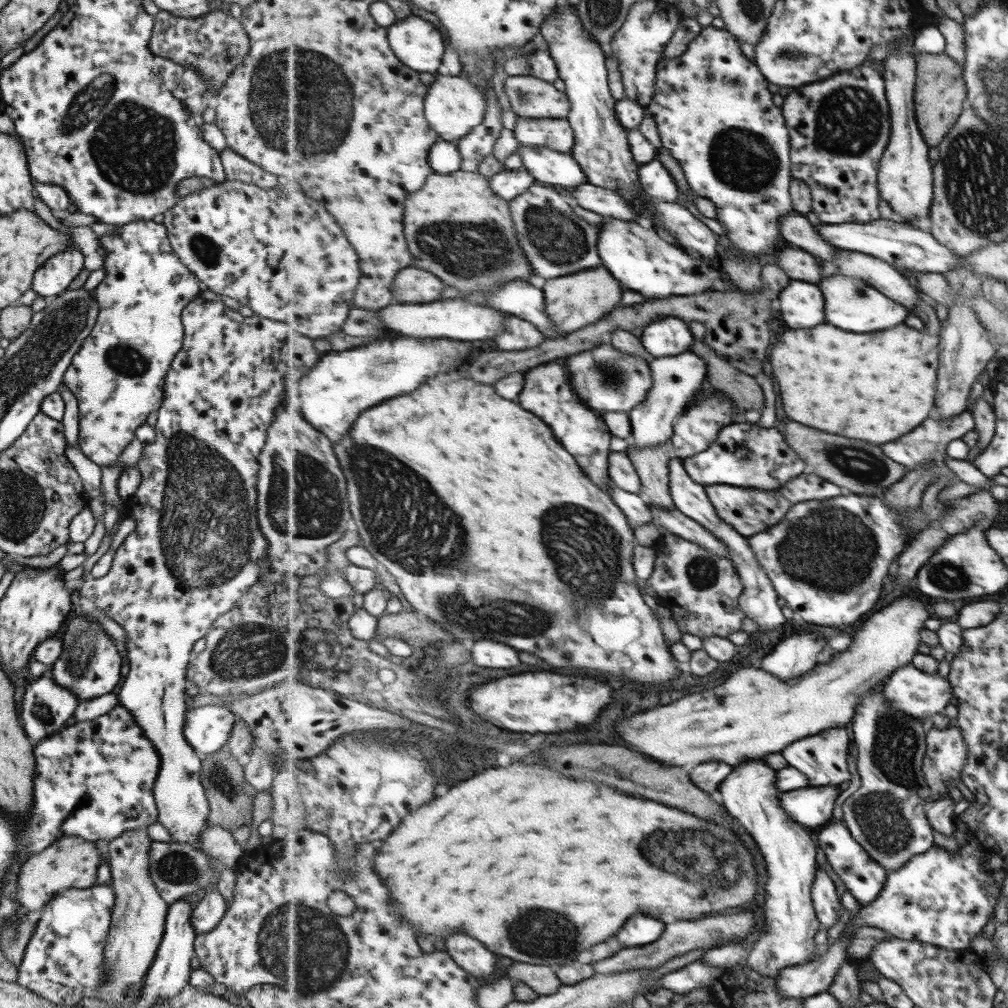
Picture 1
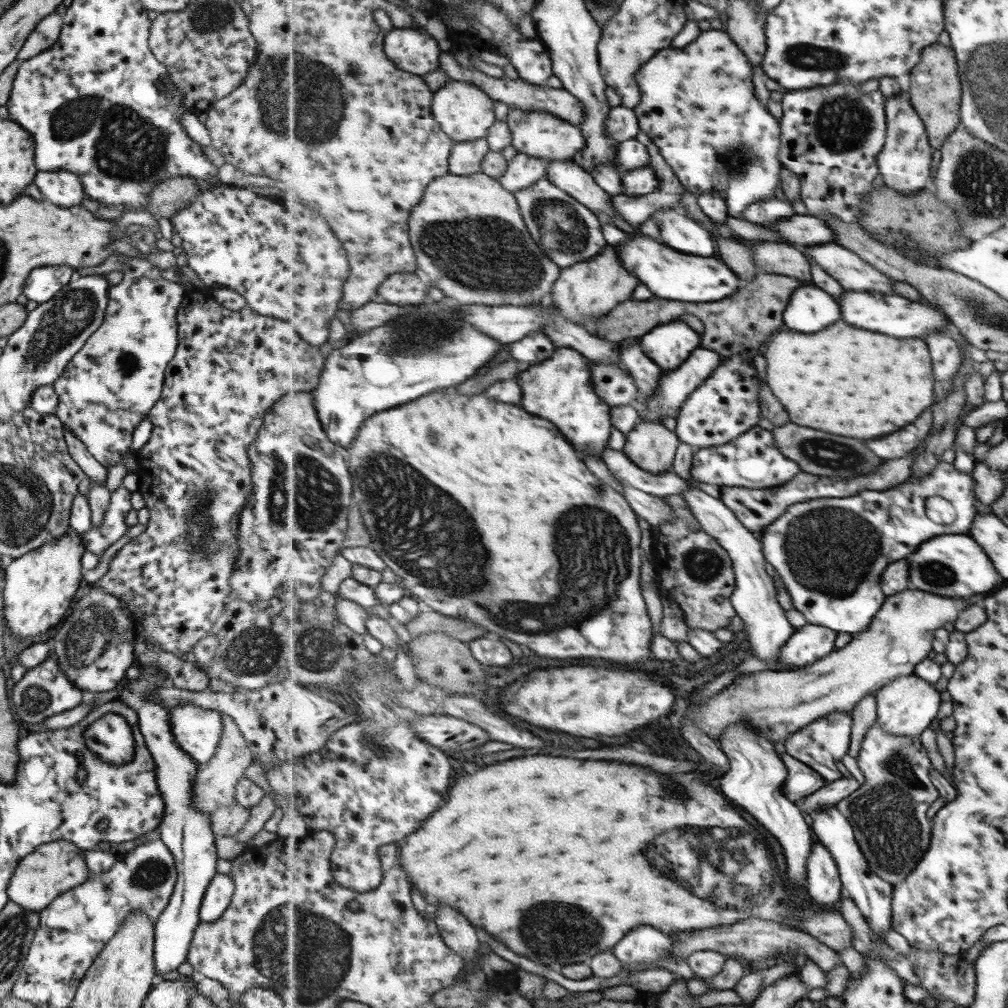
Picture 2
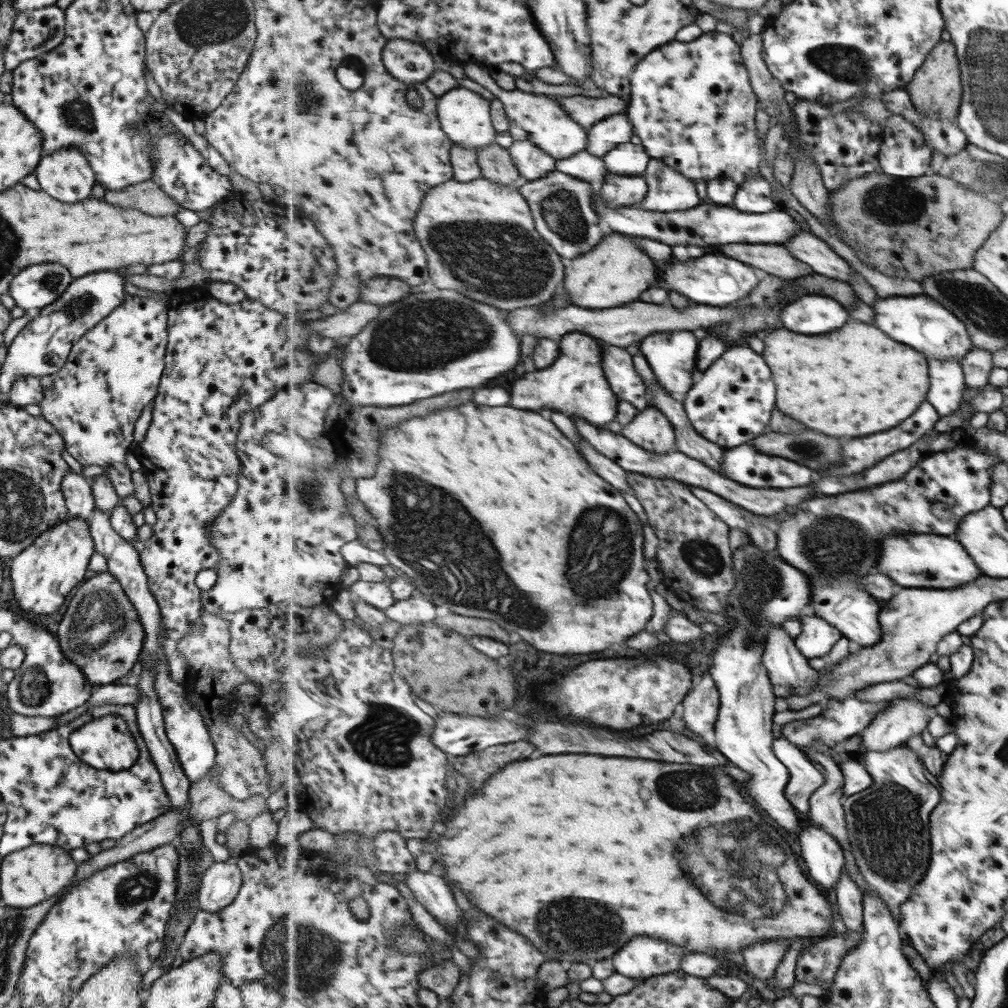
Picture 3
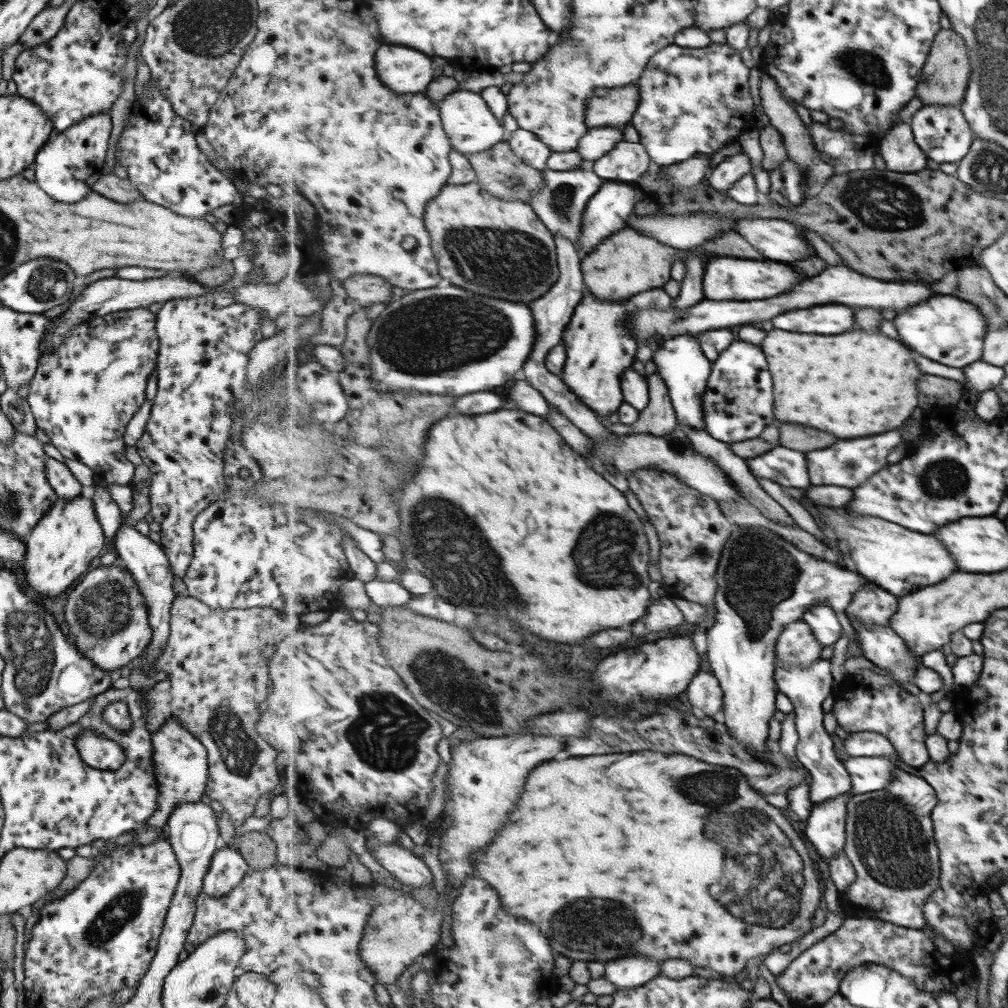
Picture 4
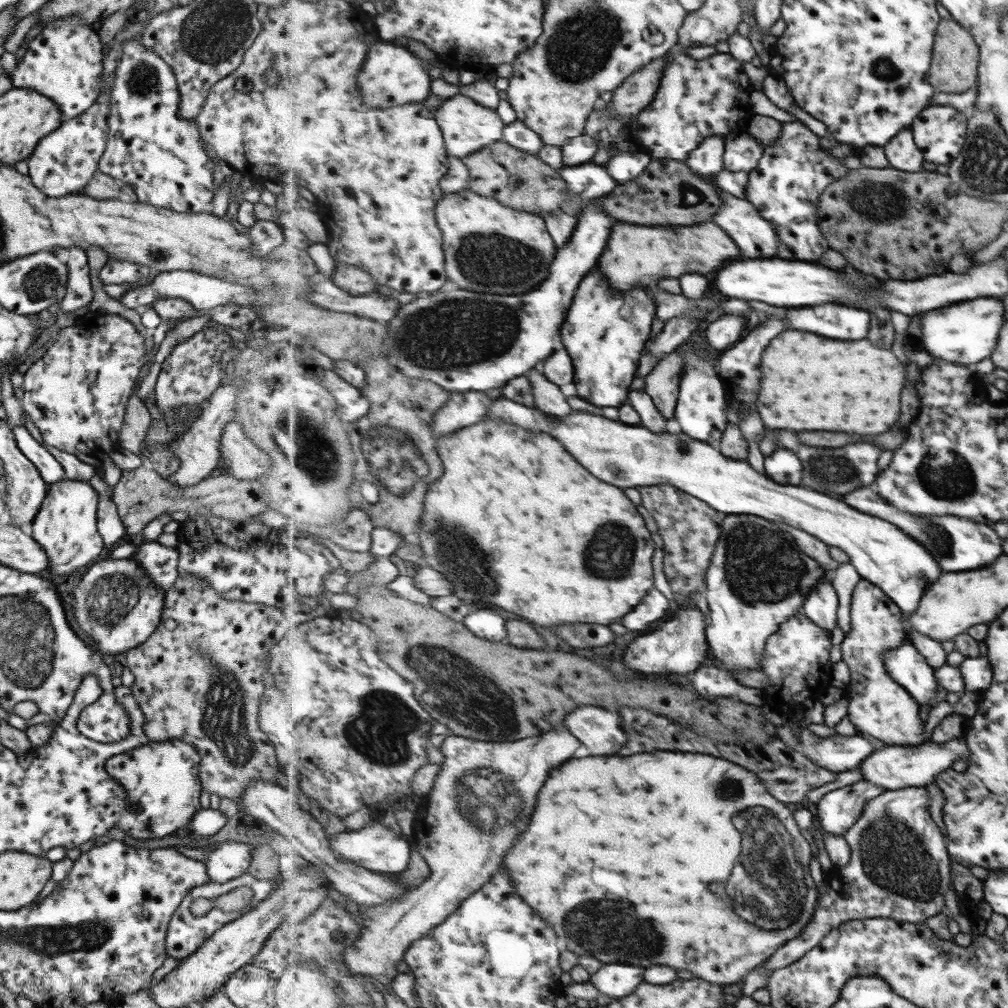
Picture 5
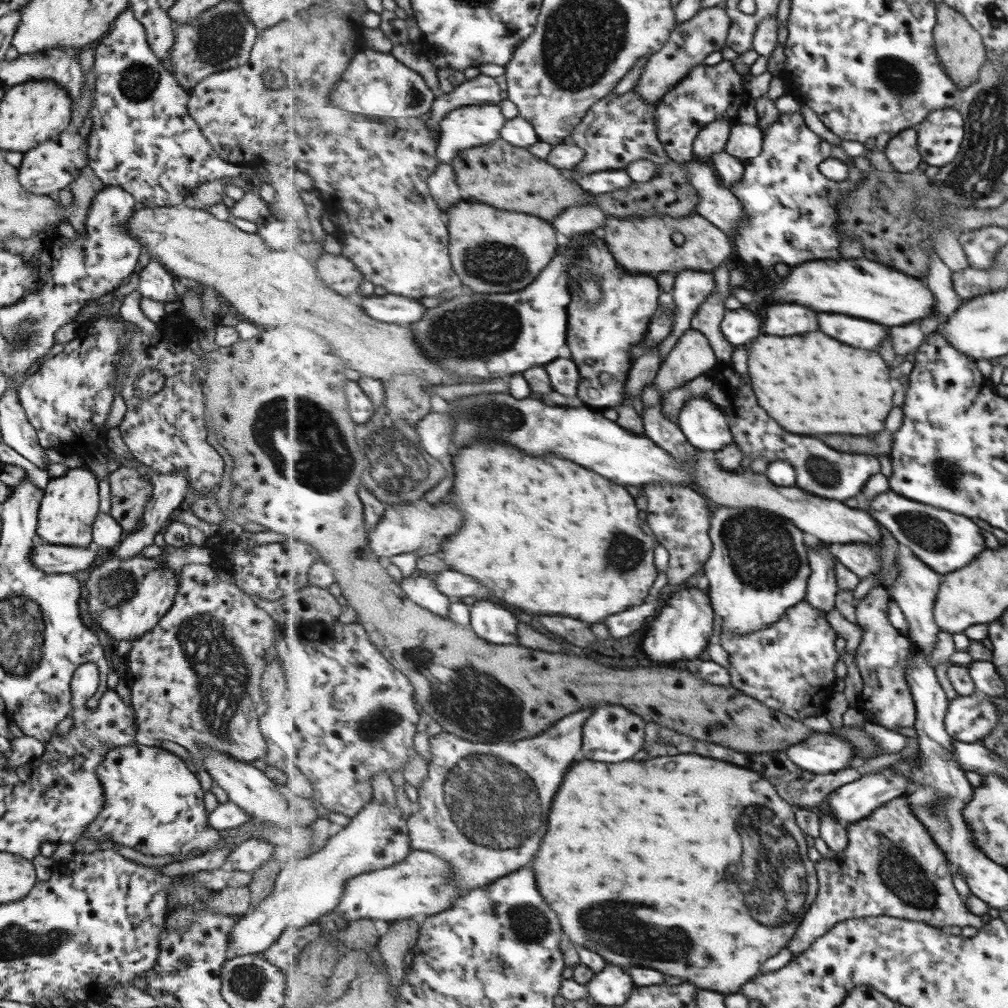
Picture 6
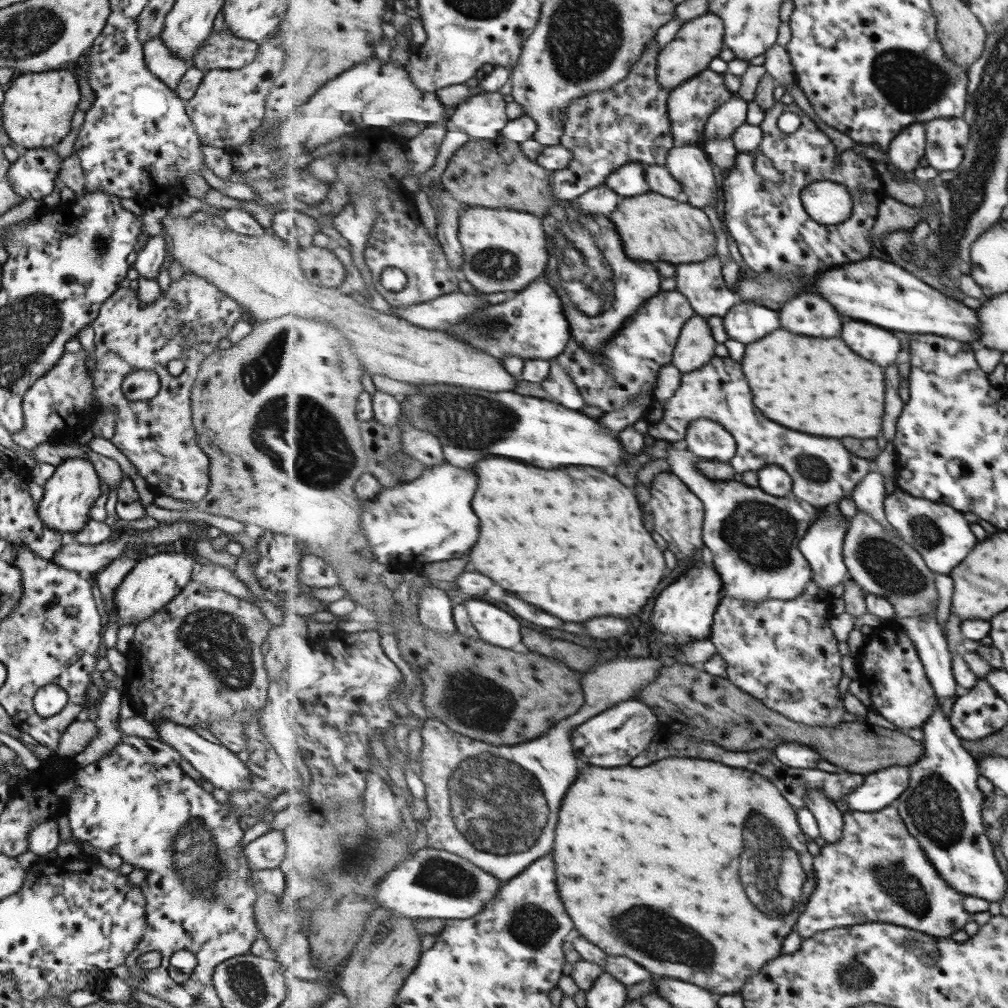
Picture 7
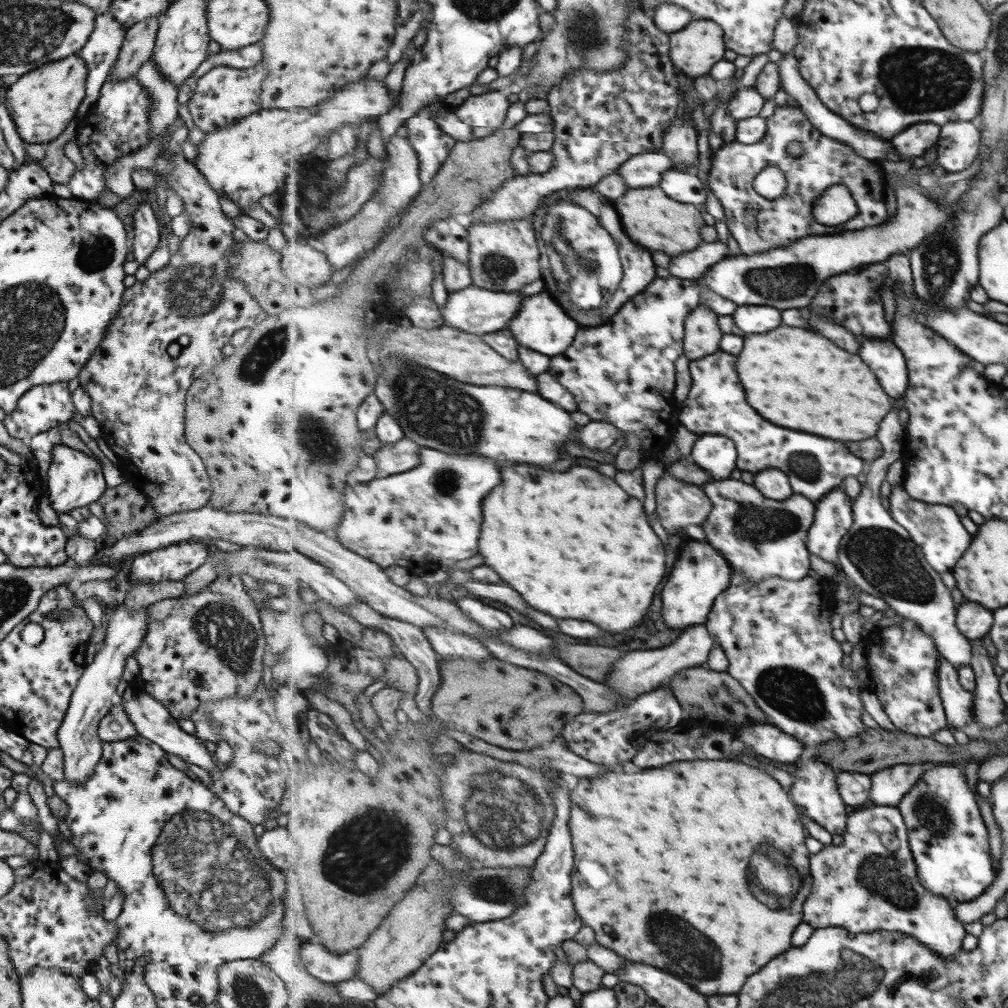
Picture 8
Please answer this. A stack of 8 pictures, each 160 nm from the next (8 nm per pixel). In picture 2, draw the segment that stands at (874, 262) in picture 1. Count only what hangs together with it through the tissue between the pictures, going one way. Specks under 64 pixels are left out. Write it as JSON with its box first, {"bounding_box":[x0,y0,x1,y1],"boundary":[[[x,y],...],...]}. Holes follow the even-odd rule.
{"bounding_box":[806,241,896,294],"boundary":[[[835,241],[807,246],[806,252],[812,256],[812,260],[825,269],[825,272],[833,275],[846,290],[896,294],[892,286],[895,280]]]}

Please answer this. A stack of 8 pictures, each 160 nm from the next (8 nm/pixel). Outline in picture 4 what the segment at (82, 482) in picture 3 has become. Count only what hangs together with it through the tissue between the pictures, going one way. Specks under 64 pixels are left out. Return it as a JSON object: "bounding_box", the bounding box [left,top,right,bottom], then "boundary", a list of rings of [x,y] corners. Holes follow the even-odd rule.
{"bounding_box":[44,455,82,500],"boundary":[[[45,455],[44,475],[47,484],[53,489],[57,497],[71,500],[77,495],[81,495],[82,485],[73,478],[73,475],[65,466],[65,463]]]}

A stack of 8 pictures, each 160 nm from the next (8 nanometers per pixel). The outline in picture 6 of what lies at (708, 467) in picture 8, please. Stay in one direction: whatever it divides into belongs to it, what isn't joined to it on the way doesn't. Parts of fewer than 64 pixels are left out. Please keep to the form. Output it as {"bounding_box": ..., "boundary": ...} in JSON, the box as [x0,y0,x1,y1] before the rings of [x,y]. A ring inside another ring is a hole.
{"bounding_box":[679,396,735,451],"boundary":[[[695,396],[686,402],[679,426],[698,450],[722,451],[735,439],[729,417],[707,396]]]}

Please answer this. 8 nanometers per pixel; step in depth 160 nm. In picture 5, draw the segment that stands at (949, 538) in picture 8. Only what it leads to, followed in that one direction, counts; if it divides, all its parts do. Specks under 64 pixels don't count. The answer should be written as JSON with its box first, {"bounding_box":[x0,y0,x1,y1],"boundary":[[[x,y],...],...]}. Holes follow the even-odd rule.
{"bounding_box":[841,487,1001,573],"boundary":[[[859,487],[851,494],[843,494],[841,498],[843,498],[843,502],[861,512],[871,513],[871,516],[882,517],[883,520],[897,524],[899,528],[903,529],[903,532],[909,533],[915,540],[918,540],[919,544],[927,544],[927,548],[931,550],[935,560],[939,560],[945,573],[975,570],[975,568],[987,566],[1001,554],[1001,540],[985,524],[977,524],[977,522],[951,515],[915,516],[897,508],[894,504],[888,503],[877,490],[873,492],[867,487]],[[935,526],[937,526],[937,534],[935,534]]]}

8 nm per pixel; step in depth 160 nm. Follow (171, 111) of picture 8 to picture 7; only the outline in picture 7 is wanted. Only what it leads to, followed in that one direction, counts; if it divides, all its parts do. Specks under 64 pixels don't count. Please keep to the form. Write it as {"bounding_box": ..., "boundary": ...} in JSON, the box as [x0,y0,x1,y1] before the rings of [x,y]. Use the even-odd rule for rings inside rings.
{"bounding_box":[140,36,188,92],"boundary":[[[160,36],[151,38],[140,49],[143,51],[146,69],[174,92],[177,82],[188,69],[188,64],[177,58],[168,48],[165,48]]]}

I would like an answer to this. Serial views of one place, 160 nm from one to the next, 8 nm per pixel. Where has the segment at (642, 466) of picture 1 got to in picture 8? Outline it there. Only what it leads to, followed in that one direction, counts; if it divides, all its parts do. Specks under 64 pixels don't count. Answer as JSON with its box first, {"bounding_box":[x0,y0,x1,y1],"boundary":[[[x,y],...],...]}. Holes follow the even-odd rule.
{"bounding_box":[684,302,724,361],"boundary":[[[703,302],[687,316],[684,354],[690,361],[714,355],[721,348],[724,332],[719,319],[720,314]]]}

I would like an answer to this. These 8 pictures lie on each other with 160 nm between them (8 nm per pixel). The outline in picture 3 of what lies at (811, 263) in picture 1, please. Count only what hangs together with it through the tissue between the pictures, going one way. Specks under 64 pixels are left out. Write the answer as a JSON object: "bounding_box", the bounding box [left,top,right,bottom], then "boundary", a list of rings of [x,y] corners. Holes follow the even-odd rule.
{"bounding_box":[723,244,814,280],"boundary":[[[729,244],[723,246],[723,252],[735,260],[743,260],[745,264],[751,264],[787,280],[814,273],[812,266],[795,258],[784,244]]]}

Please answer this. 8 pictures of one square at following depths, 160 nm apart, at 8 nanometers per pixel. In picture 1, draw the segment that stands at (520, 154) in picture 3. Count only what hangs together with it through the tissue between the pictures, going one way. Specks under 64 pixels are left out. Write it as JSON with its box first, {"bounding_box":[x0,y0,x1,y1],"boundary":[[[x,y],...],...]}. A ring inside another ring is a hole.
{"bounding_box":[489,167,537,202],"boundary":[[[524,167],[521,170],[509,170],[505,168],[505,170],[489,179],[495,194],[498,194],[509,202],[517,199],[524,192],[529,191],[537,182],[535,176]]]}

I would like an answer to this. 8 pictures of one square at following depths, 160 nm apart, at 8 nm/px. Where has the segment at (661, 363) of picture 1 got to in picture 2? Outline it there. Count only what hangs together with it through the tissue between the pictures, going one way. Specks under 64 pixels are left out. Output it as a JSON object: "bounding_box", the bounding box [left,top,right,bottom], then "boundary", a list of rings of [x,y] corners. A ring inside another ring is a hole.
{"bounding_box":[644,346,722,421],"boundary":[[[700,346],[681,367],[670,372],[663,371],[656,395],[647,397],[644,419],[661,421],[663,416],[676,419],[690,394],[717,370],[722,361],[718,352]]]}

